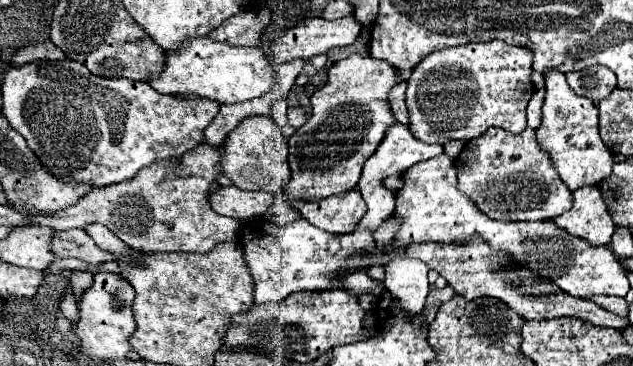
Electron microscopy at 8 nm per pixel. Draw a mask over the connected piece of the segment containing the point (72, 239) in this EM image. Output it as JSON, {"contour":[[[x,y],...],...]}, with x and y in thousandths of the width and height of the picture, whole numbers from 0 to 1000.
{"contour":[[[109,626],[109,631],[96,631],[87,637],[84,648],[84,691],[93,708],[106,708],[106,702],[118,702],[137,719],[163,719],[163,713],[182,713],[182,691],[163,686],[156,680],[144,648],[137,637],[131,637],[131,626]]]}

